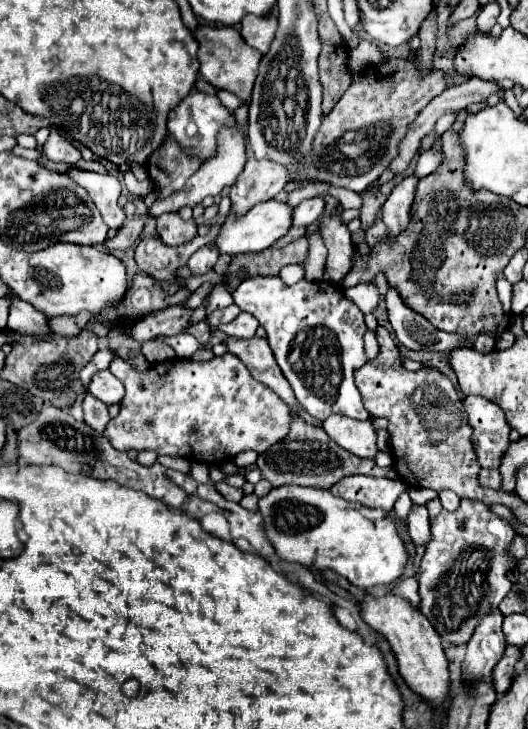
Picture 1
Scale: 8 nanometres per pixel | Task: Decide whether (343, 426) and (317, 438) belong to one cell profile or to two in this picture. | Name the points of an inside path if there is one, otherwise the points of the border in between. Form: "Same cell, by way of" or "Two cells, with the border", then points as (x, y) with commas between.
Two cells, with the border (323, 427), (328, 436), (338, 446), (345, 448), (348, 452), (360, 458), (374, 459)

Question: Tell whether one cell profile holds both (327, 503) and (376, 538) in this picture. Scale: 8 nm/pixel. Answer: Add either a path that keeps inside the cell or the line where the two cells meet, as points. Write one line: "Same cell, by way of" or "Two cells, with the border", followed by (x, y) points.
Same cell, by way of (351, 523)

